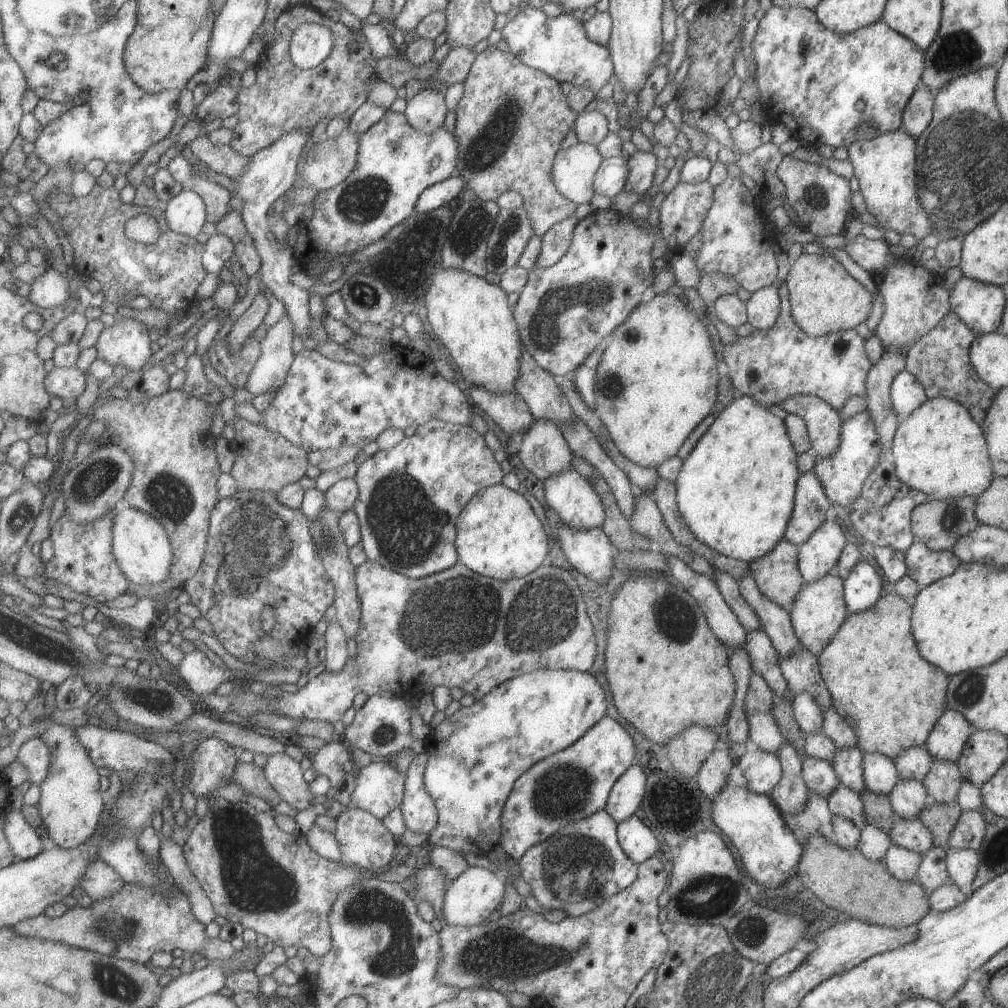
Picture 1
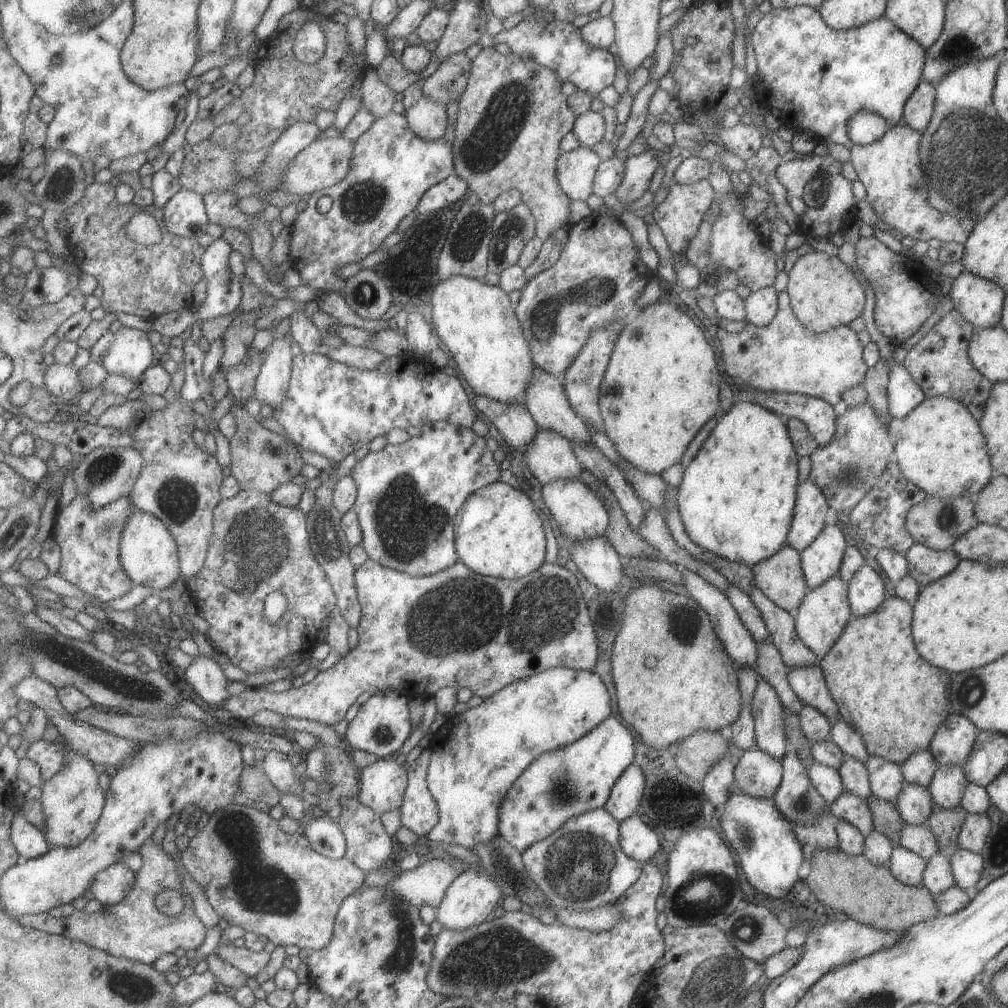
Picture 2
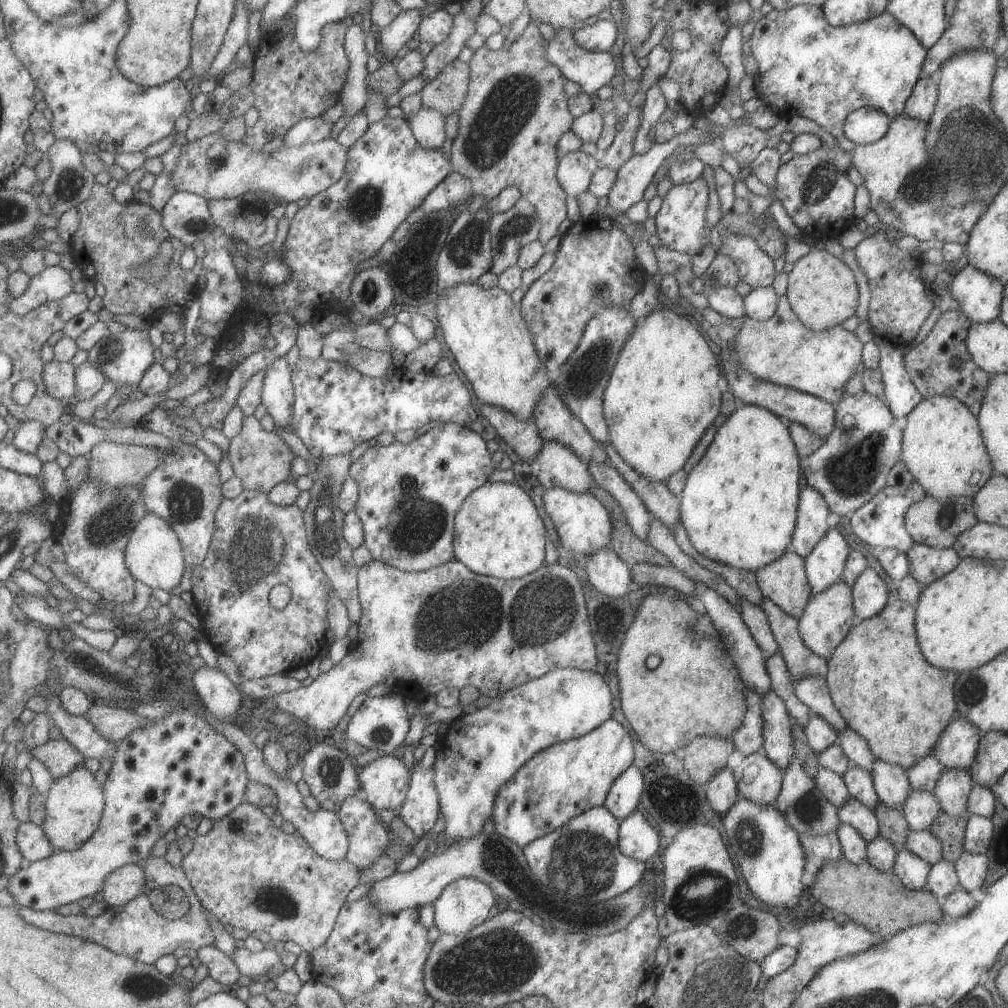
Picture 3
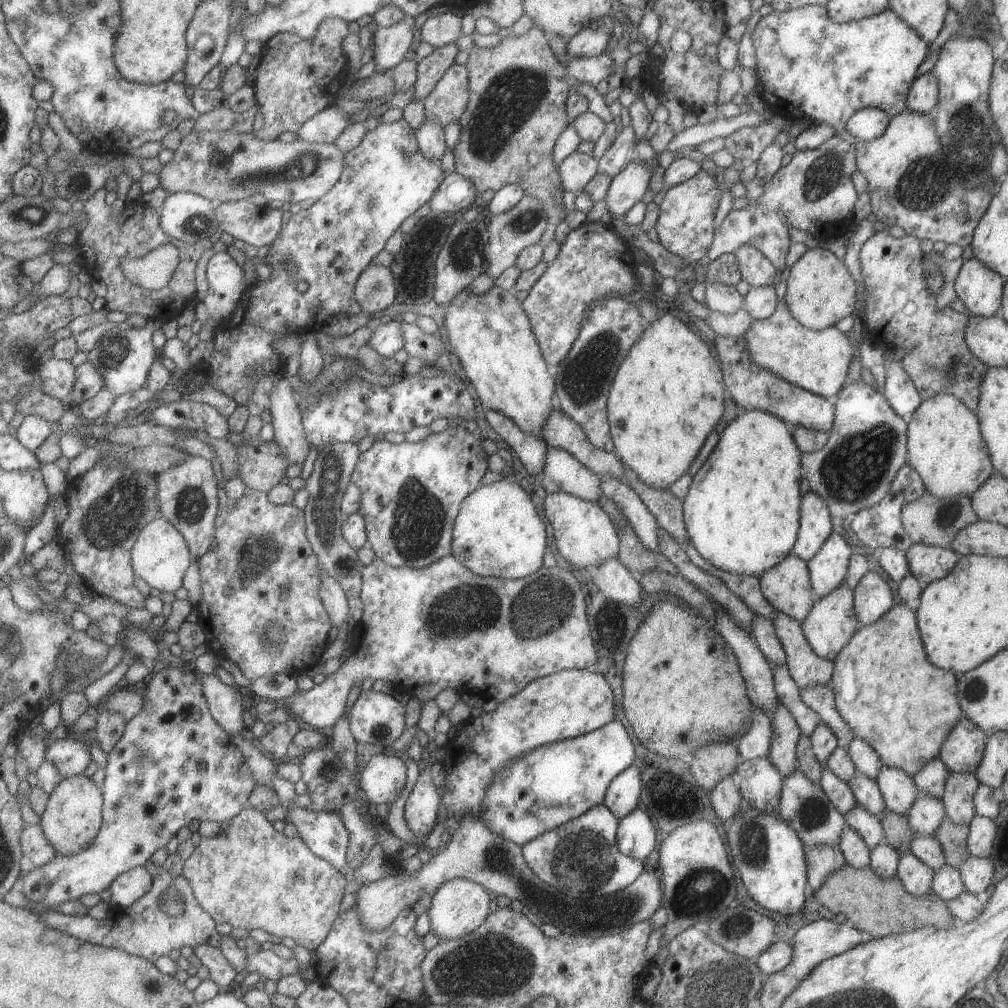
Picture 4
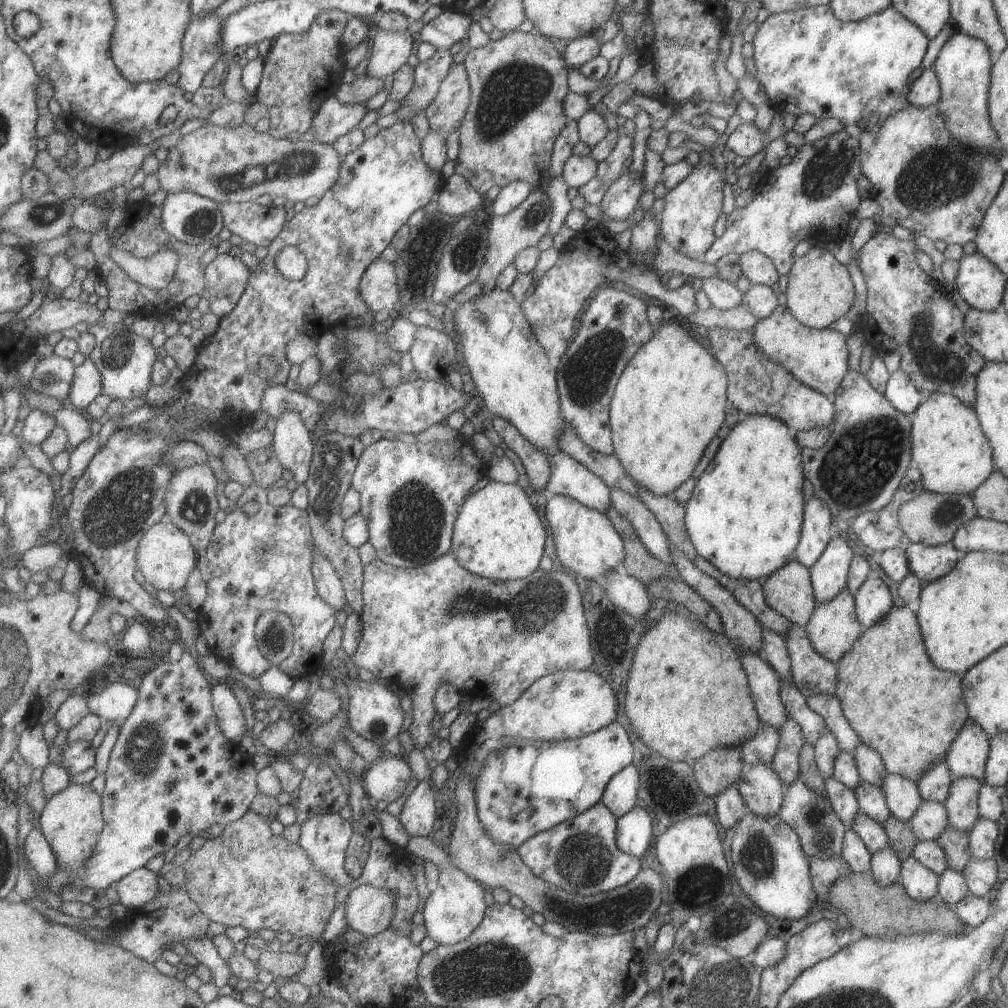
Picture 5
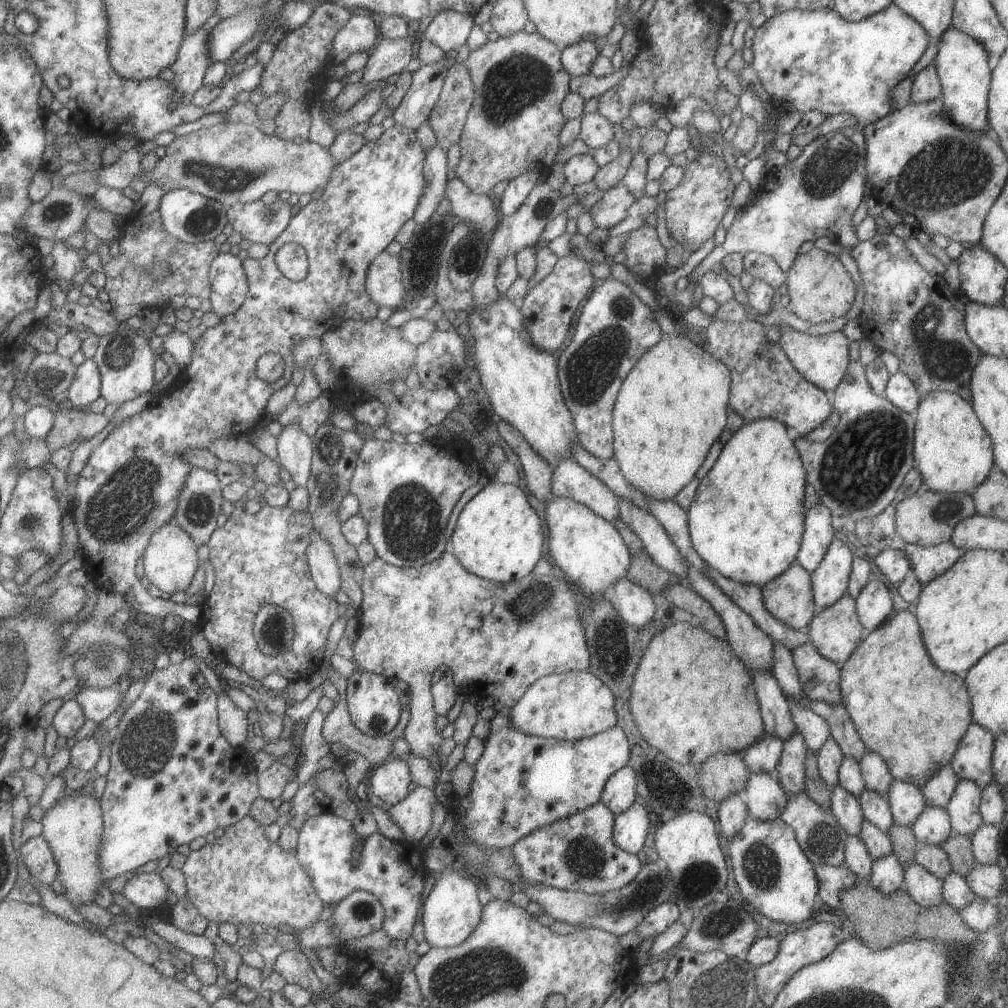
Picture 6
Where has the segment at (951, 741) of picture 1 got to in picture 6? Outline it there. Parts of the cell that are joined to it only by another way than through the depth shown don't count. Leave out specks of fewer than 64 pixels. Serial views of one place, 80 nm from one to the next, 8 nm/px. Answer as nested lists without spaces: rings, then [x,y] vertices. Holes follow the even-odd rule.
[[[971,721],[950,760],[951,770],[959,779],[973,781],[980,790],[993,784],[991,753],[994,736]]]

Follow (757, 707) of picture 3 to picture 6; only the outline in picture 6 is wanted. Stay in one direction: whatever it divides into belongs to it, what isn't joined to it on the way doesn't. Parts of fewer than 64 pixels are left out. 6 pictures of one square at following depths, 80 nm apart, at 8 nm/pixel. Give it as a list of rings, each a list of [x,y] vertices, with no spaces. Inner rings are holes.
[[[765,734],[757,744],[743,750],[741,757],[750,773],[767,773],[777,781],[781,751],[782,740]]]

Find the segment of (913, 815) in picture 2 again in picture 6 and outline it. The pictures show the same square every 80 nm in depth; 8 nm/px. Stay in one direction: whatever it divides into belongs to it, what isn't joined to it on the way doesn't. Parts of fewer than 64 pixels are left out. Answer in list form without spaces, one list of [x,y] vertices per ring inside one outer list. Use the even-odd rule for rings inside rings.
[[[927,807],[911,826],[920,845],[937,845],[951,836],[950,820],[946,810]]]

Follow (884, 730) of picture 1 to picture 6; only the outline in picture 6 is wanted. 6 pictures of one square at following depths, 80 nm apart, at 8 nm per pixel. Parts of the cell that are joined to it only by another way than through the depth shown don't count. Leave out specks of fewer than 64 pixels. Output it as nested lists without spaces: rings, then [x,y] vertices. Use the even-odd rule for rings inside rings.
[[[899,611],[888,622],[866,632],[849,658],[839,666],[842,704],[867,751],[877,753],[894,780],[921,788],[942,766],[949,765],[972,721],[971,703],[962,675],[939,670],[926,653],[916,616]]]

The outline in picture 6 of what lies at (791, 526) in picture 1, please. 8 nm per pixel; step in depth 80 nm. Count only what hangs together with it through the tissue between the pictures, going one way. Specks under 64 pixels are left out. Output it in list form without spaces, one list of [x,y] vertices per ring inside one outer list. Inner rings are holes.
[[[819,503],[805,511],[804,531],[795,562],[807,572],[813,572],[833,540],[830,510]]]

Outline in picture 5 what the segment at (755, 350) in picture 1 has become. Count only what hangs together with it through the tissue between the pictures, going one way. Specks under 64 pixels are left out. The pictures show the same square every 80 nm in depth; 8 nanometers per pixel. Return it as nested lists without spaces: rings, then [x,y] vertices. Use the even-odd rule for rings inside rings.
[[[777,305],[773,312],[764,319],[759,319],[753,326],[754,345],[767,355],[774,363],[779,363],[786,371],[790,372],[800,383],[806,384],[809,388],[823,393],[825,396],[832,396],[832,392],[836,391],[839,382],[845,376],[847,370],[847,346],[845,340],[848,335],[833,331],[830,329],[814,329],[802,325],[793,318],[786,305]]]

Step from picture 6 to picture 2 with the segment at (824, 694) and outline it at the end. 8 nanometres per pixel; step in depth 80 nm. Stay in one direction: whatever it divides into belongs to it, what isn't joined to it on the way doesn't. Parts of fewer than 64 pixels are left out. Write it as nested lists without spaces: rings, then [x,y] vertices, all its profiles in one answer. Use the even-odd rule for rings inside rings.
[[[756,586],[748,594],[751,602],[761,614],[769,631],[770,642],[779,651],[788,669],[813,667],[819,664],[818,657],[811,652],[797,636],[794,617],[769,600]]]

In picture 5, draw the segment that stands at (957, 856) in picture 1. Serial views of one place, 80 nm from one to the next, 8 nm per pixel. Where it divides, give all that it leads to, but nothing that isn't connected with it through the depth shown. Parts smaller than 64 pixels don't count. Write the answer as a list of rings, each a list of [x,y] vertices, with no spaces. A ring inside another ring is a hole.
[[[973,859],[966,864],[961,874],[965,879],[968,892],[976,897],[982,897],[991,890],[997,882],[997,865],[991,859]]]

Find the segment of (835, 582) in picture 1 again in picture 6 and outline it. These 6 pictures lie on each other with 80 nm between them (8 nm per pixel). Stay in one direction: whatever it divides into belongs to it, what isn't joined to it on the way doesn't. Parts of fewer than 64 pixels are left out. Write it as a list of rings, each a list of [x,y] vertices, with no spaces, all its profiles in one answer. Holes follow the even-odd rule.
[[[847,592],[830,607],[815,611],[813,618],[808,622],[806,631],[813,648],[823,658],[838,666],[841,666],[849,658],[855,647],[865,637],[864,628],[857,618],[855,599]]]

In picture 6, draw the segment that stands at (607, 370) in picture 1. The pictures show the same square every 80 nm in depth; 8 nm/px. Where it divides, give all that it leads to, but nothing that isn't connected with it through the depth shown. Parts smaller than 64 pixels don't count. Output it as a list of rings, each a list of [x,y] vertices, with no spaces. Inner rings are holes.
[[[682,330],[648,348],[623,379],[612,410],[612,449],[623,478],[647,499],[671,501],[696,476],[711,445],[726,427],[730,370],[687,340]]]

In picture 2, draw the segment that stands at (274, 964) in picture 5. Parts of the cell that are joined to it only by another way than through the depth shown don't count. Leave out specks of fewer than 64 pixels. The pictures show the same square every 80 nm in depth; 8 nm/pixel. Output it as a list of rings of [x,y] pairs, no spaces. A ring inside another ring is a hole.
[[[219,943],[215,952],[227,962],[239,967],[248,976],[257,976],[271,962],[271,952],[267,952],[267,950],[263,949],[261,952],[255,952],[245,946],[235,947],[232,943],[228,945]]]

